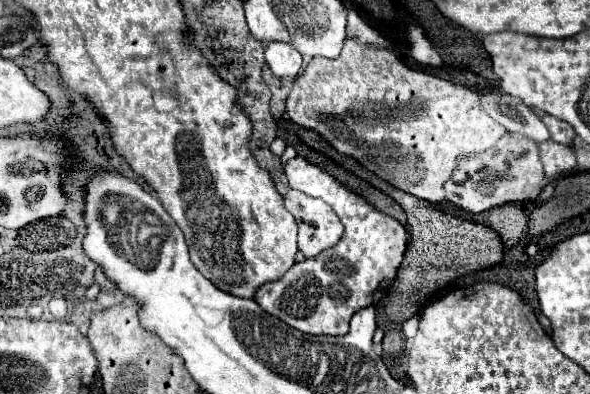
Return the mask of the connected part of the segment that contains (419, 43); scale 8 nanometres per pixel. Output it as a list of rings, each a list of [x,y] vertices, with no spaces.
[[[415,24],[409,26],[407,40],[409,40],[409,46],[411,46],[409,48],[411,56],[419,64],[423,64],[423,66],[437,66],[437,68],[443,66],[441,56],[437,52],[431,52],[431,44],[429,44],[429,40],[425,38],[425,34],[423,34],[423,30],[419,26],[415,26]]]

